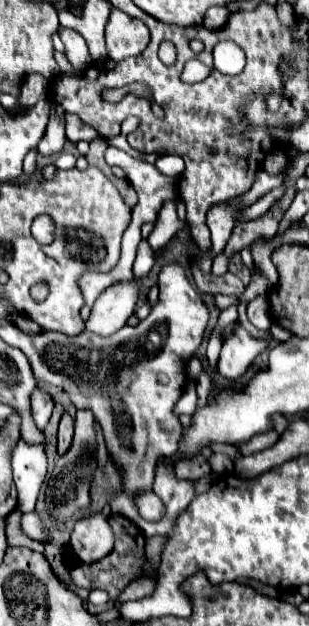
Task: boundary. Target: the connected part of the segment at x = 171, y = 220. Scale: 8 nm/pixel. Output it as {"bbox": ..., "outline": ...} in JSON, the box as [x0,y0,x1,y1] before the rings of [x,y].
{"bbox":[147,201,189,251],"outline":[[[167,201],[165,203],[165,209],[161,209],[159,213],[159,219],[155,223],[155,229],[153,233],[147,237],[149,245],[153,251],[161,251],[173,237],[179,229],[189,229],[189,225],[186,221],[177,219],[177,213],[175,213],[175,201]]]}

